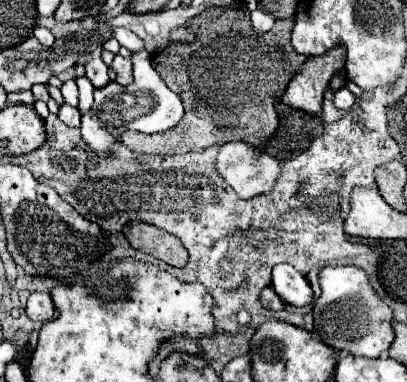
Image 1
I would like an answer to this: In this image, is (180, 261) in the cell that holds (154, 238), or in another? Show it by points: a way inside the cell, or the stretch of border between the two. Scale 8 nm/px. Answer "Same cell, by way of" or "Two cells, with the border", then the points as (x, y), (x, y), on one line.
Same cell, by way of (173, 244)

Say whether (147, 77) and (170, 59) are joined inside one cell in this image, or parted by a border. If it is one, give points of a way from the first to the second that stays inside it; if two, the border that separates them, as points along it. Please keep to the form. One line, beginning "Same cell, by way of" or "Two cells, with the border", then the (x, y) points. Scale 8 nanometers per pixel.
Two cells, with the border (180, 121), (184, 114), (183, 101), (180, 99), (179, 94), (174, 93), (162, 81), (160, 74), (154, 69), (154, 65), (152, 65), (153, 56)

